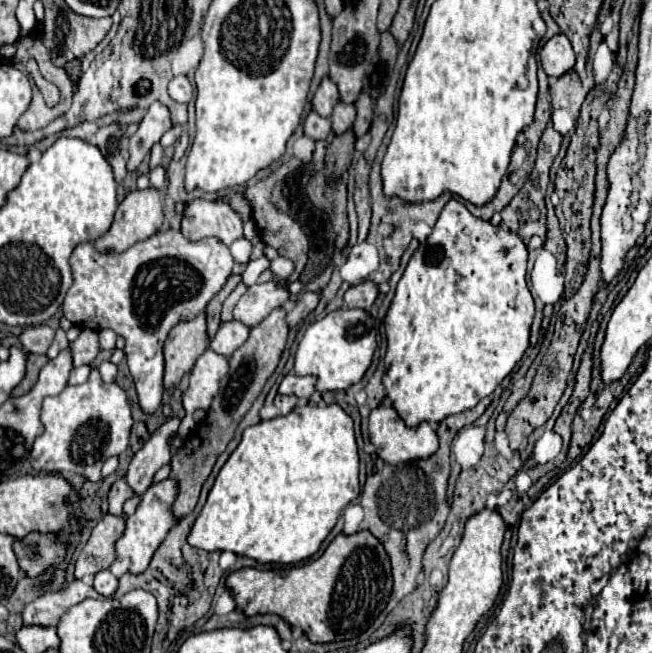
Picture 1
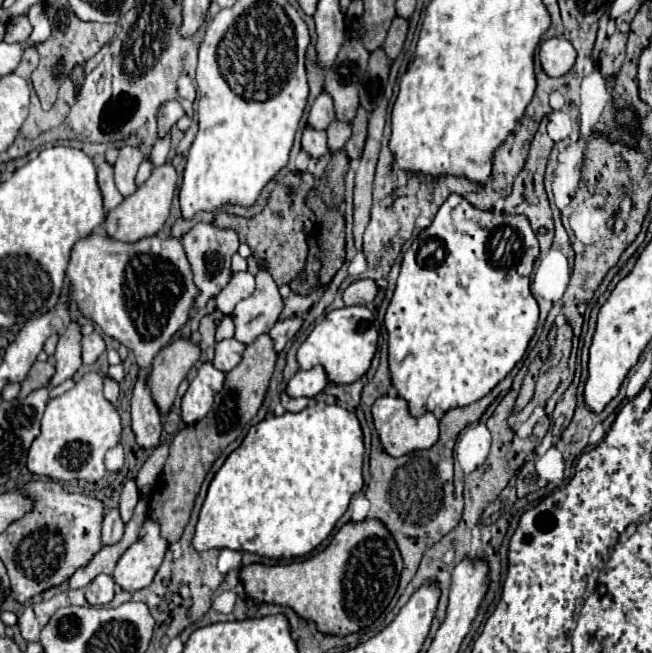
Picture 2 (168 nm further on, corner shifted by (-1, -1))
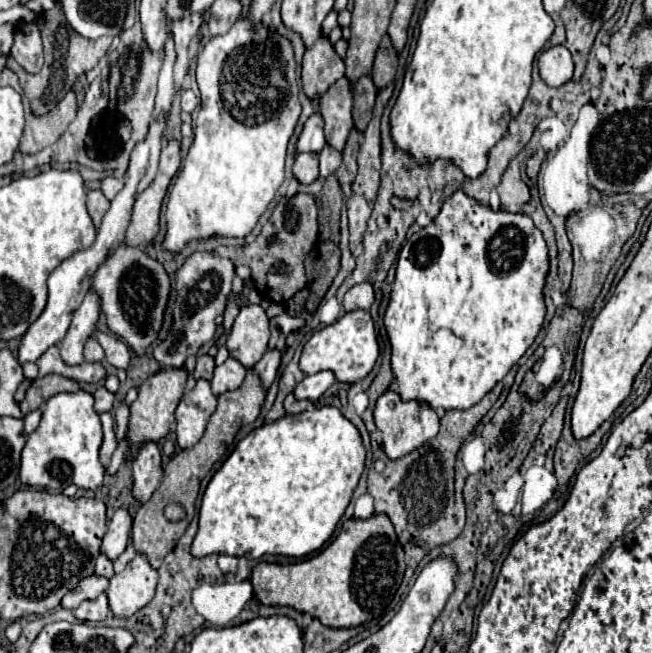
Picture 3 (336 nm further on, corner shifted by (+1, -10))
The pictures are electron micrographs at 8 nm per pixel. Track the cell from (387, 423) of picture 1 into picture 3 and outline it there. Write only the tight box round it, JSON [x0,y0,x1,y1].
[373,391,439,459]

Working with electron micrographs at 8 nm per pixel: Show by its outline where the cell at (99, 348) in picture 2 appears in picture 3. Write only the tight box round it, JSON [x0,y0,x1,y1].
[85,339,105,363]

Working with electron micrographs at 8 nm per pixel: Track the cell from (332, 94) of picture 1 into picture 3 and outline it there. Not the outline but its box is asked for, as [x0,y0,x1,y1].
[297,113,327,153]

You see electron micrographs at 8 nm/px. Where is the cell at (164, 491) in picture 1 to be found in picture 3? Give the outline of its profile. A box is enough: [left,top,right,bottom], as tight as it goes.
[107,553,157,617]

